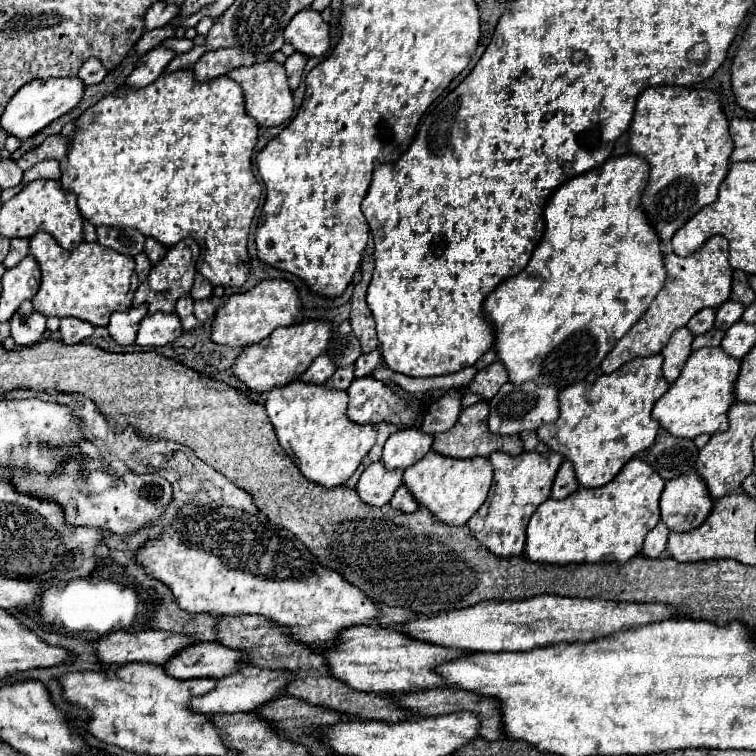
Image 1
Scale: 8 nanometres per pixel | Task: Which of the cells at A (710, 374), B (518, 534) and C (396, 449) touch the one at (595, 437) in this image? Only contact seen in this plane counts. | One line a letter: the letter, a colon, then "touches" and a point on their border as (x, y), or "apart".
A: touches (654, 404)
B: touches (557, 452)
C: apart

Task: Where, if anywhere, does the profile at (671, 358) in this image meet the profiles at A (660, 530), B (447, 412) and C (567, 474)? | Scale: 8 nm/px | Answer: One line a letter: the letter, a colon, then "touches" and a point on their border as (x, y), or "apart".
A: apart
B: apart
C: apart

